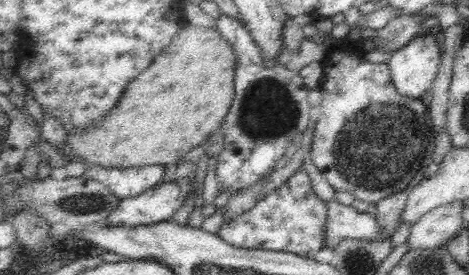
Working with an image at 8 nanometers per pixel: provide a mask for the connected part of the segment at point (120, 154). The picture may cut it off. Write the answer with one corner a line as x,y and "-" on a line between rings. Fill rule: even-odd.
185,24
173,40
154,58
144,70
123,92
117,106
95,126
87,130
68,132
67,142
63,150
53,148
47,140
37,144
40,158
51,165
51,178
64,180
67,177
64,163
70,158
82,158
89,166
103,168
143,167
148,165
175,165
190,150
202,145
214,132
219,132
221,121
227,116
234,96
234,74
236,56
231,45
215,28
203,28

